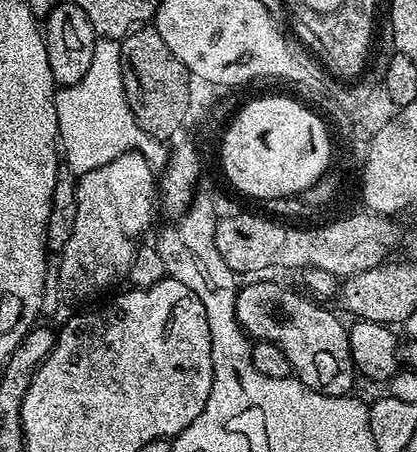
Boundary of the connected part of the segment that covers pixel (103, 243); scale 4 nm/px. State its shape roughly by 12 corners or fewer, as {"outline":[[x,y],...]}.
{"outline":[[131,151],[80,175],[62,294],[127,274],[157,178]]}

